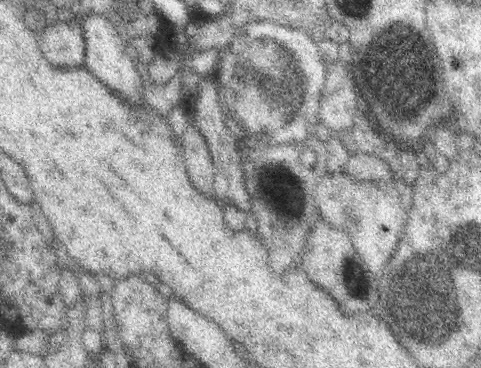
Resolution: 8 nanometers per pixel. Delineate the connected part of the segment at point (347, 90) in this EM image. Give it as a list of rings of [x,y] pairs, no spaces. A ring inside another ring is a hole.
[[[336,62],[326,66],[326,86],[318,111],[319,126],[326,128],[326,132],[335,134],[353,126],[355,118],[362,112],[356,88],[354,78],[350,78],[344,64]]]

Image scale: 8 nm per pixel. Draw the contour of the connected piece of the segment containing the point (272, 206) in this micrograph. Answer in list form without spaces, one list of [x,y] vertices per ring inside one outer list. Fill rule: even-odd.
[[[318,133],[304,142],[296,144],[268,143],[255,137],[236,137],[236,153],[246,174],[246,190],[250,194],[252,214],[258,224],[260,240],[266,246],[270,270],[276,274],[288,274],[298,268],[302,248],[308,240],[308,234],[314,226],[316,206],[314,206],[314,188],[318,180],[326,174],[325,141]],[[284,176],[284,180],[282,180]]]

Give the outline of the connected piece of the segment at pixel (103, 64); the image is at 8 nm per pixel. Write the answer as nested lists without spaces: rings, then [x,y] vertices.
[[[94,14],[94,16],[88,16],[88,18],[77,22],[82,25],[84,39],[86,39],[86,68],[88,68],[88,72],[92,72],[92,76],[96,76],[114,96],[118,96],[126,106],[132,108],[134,116],[138,120],[140,110],[148,112],[150,107],[144,98],[144,85],[141,80],[143,66],[126,53],[126,45],[108,17]]]

